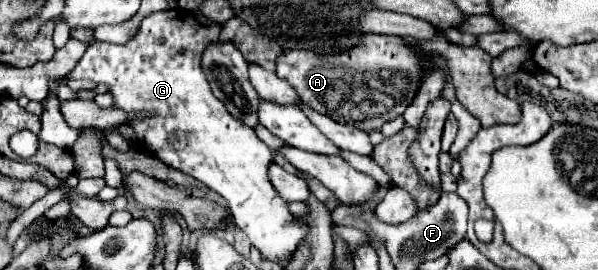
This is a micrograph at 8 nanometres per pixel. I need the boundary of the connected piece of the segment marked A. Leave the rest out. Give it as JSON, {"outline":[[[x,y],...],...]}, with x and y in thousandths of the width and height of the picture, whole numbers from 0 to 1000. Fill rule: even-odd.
{"outline":[[[610,122],[597,137],[597,167],[557,204],[477,181],[463,211],[463,278],[477,293],[497,337],[500,367],[527,411],[610,485],[637,478],[640,456],[667,433],[687,381],[687,322],[691,352],[701,322],[707,226],[701,196],[691,181],[684,189],[677,167],[681,159],[671,137]],[[620,300],[624,330],[617,315]]]}

